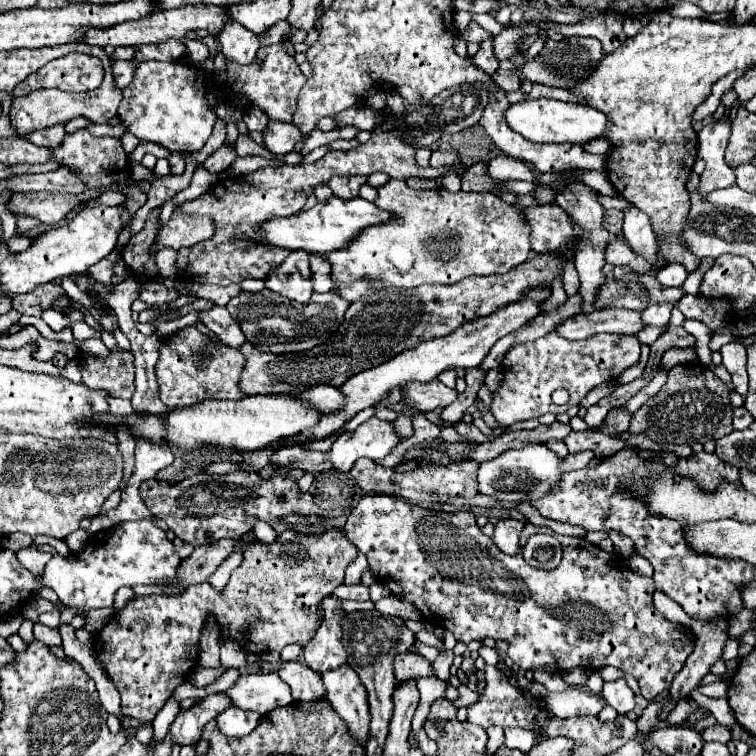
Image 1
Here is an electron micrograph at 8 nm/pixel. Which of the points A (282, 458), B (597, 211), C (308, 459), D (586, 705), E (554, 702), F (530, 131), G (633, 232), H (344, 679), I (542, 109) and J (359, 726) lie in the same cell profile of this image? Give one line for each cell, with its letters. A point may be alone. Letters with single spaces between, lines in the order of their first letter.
A C
B
D E
F I
G
H J

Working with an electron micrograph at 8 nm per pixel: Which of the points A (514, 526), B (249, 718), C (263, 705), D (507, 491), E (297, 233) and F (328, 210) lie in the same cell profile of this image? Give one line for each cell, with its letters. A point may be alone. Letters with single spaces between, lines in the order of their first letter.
A
B
C
D
E F

